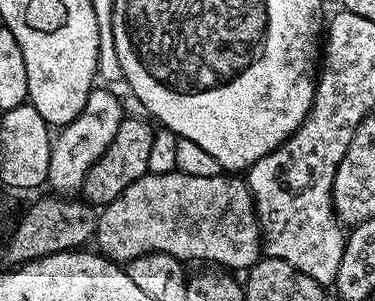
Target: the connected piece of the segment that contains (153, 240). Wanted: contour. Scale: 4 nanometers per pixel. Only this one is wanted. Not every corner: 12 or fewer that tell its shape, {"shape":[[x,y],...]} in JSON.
{"shape":[[147,172],[102,206],[108,261],[146,253],[246,271],[246,180]]}

